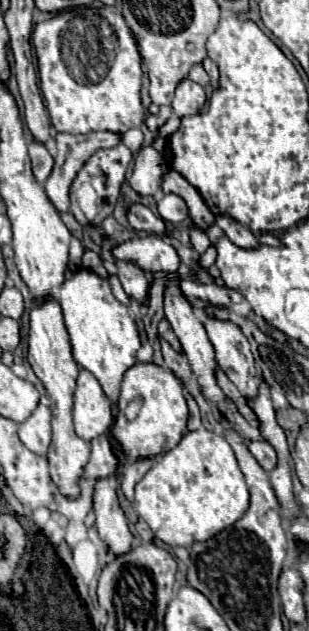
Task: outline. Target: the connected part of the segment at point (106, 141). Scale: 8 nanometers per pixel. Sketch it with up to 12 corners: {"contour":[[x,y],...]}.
{"contour":[[57,133],[55,167],[43,187],[59,213],[69,211],[69,189],[95,151],[121,135]]}

